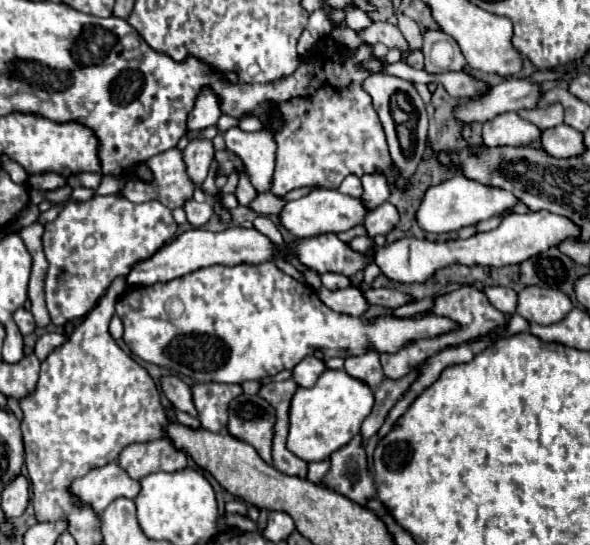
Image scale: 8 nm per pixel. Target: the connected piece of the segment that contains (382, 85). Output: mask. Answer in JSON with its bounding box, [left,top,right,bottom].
[363,74,427,186]

